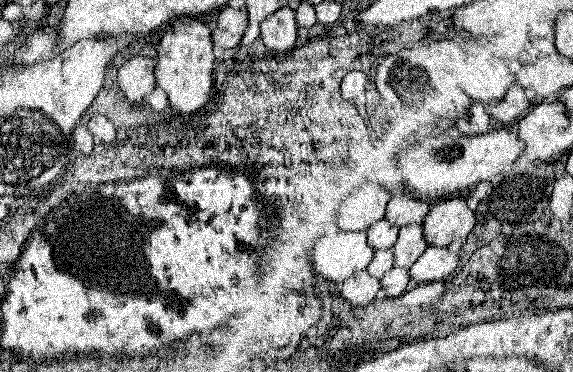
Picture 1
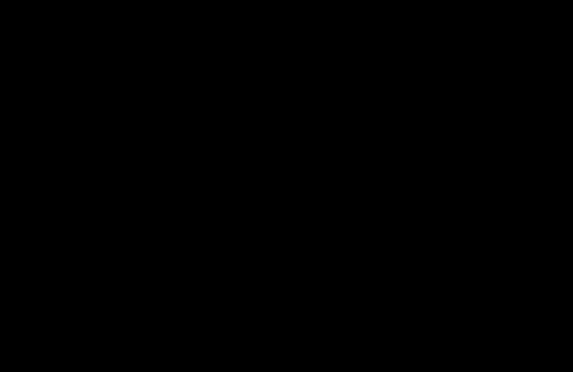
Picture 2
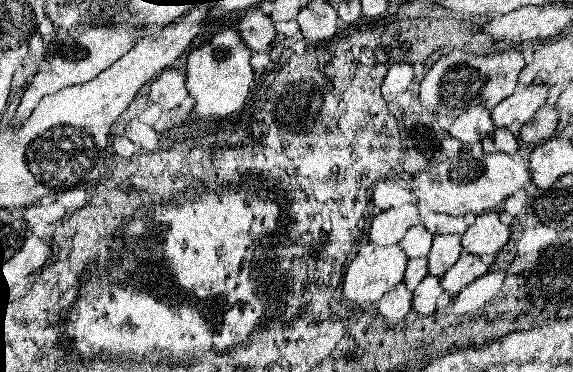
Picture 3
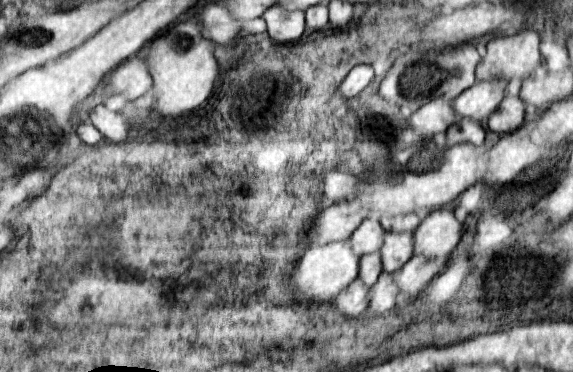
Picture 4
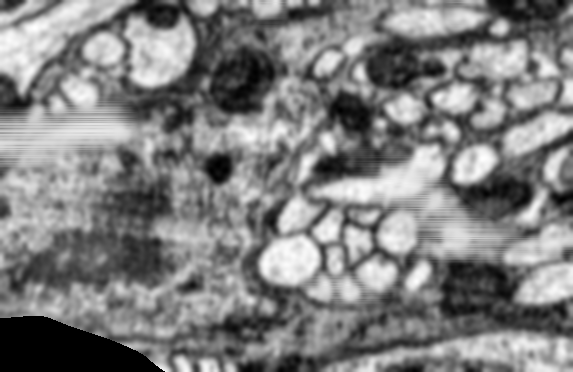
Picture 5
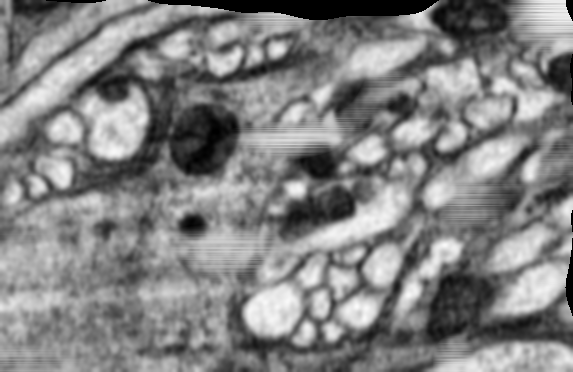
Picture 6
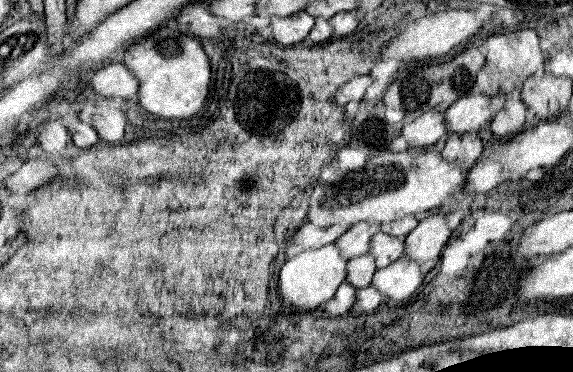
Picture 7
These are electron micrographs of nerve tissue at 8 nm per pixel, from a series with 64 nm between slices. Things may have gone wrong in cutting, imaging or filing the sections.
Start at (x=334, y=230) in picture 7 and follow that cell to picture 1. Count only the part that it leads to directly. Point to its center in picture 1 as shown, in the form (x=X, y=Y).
(x=368, y=206)

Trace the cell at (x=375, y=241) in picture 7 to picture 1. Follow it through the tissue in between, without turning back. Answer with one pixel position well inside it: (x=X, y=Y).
(x=409, y=246)

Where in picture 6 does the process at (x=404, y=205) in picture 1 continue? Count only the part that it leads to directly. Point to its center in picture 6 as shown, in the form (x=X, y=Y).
(x=353, y=257)

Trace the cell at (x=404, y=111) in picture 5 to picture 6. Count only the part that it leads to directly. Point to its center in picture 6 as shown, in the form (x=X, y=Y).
(x=421, y=128)

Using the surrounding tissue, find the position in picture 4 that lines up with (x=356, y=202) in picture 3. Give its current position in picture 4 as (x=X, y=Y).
(x=309, y=194)

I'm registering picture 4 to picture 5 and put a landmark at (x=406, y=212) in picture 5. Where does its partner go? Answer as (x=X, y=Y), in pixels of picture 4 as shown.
(x=442, y=215)

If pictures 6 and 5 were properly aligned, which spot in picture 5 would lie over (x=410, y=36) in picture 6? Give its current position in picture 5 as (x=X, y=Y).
(x=458, y=9)

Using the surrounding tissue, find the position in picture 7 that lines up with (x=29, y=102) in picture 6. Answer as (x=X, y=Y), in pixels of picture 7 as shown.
(x=81, y=55)

